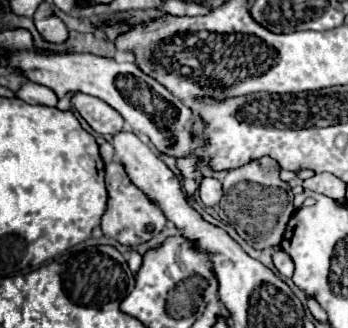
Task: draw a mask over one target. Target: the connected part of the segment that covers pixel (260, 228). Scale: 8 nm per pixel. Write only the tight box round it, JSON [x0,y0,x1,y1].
[220,158,294,250]

